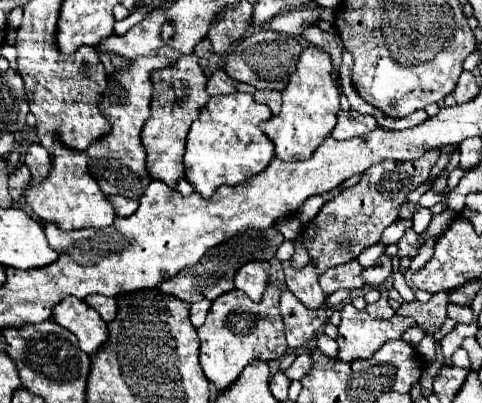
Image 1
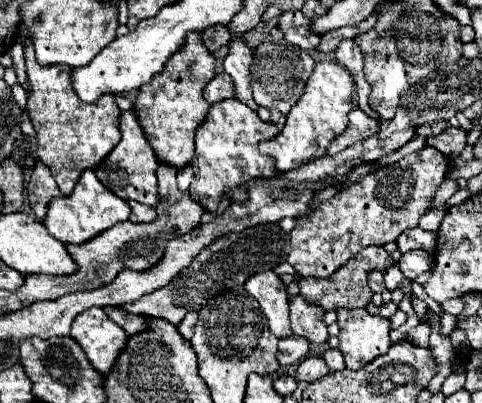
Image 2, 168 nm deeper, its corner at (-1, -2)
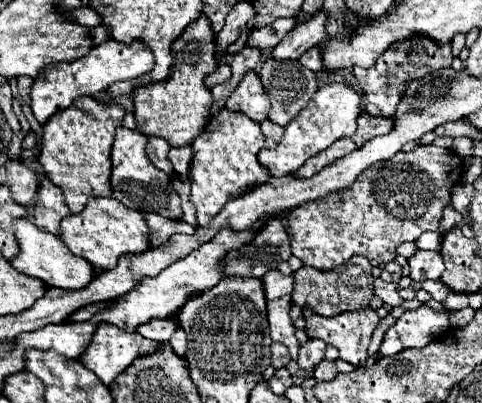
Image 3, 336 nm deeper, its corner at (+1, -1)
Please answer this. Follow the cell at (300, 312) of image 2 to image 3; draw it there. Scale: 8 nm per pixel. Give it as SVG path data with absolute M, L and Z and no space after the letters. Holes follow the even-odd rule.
M309 339L307 343L301 345L301 353L297 359L297 365L305 371L311 373L325 357L325 343L321 339Z

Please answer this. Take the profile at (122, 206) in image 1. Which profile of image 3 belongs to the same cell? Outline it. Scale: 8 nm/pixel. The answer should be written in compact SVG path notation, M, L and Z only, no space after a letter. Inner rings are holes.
M147 213L145 219L147 219L147 225L151 227L151 247L163 245L175 233L193 233L195 231L185 221L171 221L157 213Z

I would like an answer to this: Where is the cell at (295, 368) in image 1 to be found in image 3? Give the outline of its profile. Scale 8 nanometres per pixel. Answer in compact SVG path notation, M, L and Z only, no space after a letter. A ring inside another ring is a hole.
M323 359L321 365L313 371L313 377L315 377L317 381L331 381L335 375L337 375L335 361L327 361L327 359Z

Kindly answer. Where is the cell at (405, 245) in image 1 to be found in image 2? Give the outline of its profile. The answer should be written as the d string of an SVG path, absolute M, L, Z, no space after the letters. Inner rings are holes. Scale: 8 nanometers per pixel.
M409 250L401 256L401 260L397 264L399 264L403 276L409 278L409 280L415 280L419 274L429 270L429 266L431 266L425 250Z

